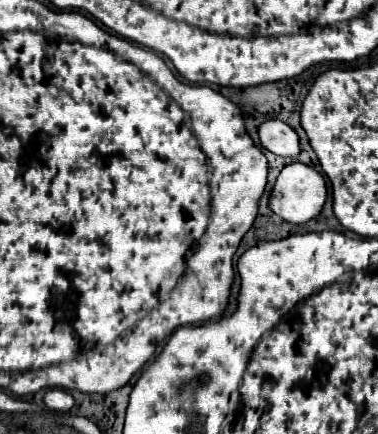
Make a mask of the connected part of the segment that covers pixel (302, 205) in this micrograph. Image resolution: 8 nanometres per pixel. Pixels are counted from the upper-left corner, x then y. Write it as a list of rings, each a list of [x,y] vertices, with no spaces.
[[[295,161],[295,163],[289,163],[283,167],[283,171],[275,183],[269,207],[273,209],[273,213],[277,213],[287,223],[301,225],[301,223],[307,223],[321,213],[325,199],[327,199],[327,185],[325,185],[323,175],[311,167]]]

